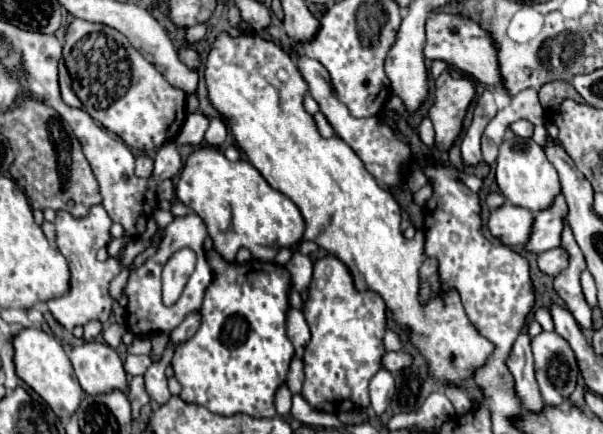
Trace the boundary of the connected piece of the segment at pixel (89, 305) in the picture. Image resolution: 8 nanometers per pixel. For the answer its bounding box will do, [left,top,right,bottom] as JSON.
[48,205,120,331]

